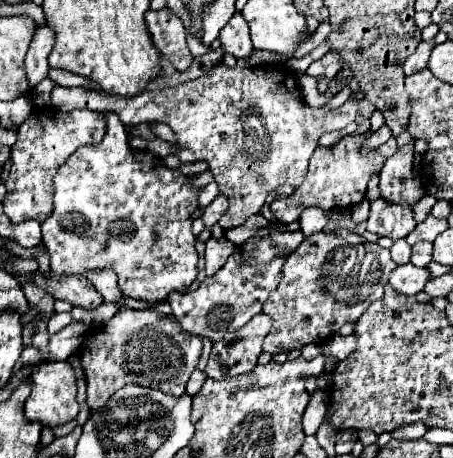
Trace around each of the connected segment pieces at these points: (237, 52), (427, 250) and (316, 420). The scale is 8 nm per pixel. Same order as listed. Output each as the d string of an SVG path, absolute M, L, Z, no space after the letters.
M236 13L230 23L220 31L220 41L224 53L230 53L234 57L248 57L254 53L250 33L248 33L248 23L244 21L242 13Z
M416 243L412 247L412 265L416 267L426 267L432 261L432 243Z
M316 391L308 403L308 409L304 411L302 417L302 425L304 425L304 433L306 435L316 435L318 427L322 425L326 415L326 391Z

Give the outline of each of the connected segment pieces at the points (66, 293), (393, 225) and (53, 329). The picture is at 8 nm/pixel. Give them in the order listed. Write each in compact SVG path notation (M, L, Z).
M36 273L36 285L42 285L42 289L50 291L52 297L64 299L72 303L74 307L82 309L96 309L104 303L102 295L94 289L92 281L86 277L64 277L64 281L56 281L54 277L44 279L40 273Z
M376 199L371 202L370 217L368 217L368 231L370 233L398 241L398 239L404 239L414 227L416 227L416 221L412 217L410 207L392 205L384 199Z
M56 313L56 317L52 317L52 321L48 321L48 333L54 335L54 333L58 333L60 329L64 329L70 323L72 323L70 313Z

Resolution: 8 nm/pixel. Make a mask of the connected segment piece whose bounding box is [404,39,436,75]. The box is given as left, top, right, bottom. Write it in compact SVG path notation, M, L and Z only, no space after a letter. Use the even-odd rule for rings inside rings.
M432 39L432 41L422 41L422 43L418 45L418 49L406 59L406 63L404 63L404 73L406 73L406 75L412 75L412 73L424 69L424 67L428 65L428 59L430 59L430 53L432 53L434 45L436 45L434 39Z

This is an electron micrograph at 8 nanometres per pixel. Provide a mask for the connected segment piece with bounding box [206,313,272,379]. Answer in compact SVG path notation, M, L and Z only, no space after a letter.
M260 313L260 315L252 317L242 329L238 329L234 333L226 333L222 341L216 341L212 345L206 375L210 379L230 379L230 377L250 373L258 365L258 357L262 353L262 341L270 333L270 327L272 327L272 319L268 315L264 315L264 313Z

